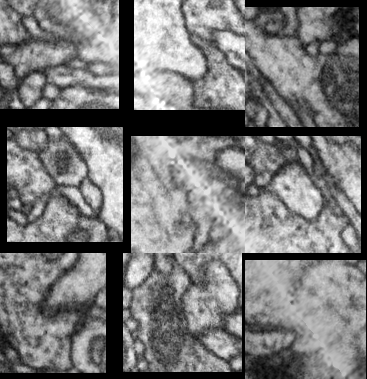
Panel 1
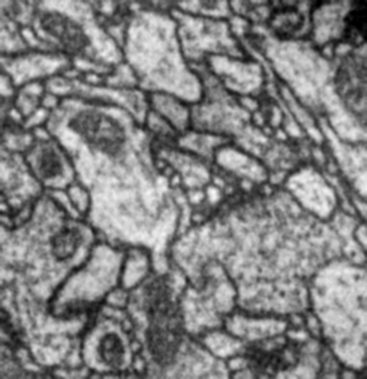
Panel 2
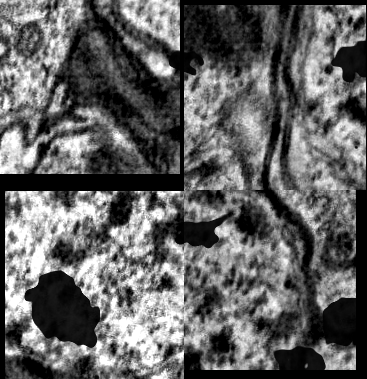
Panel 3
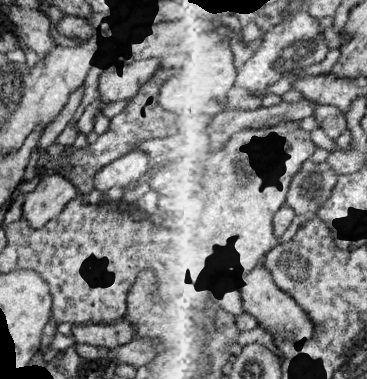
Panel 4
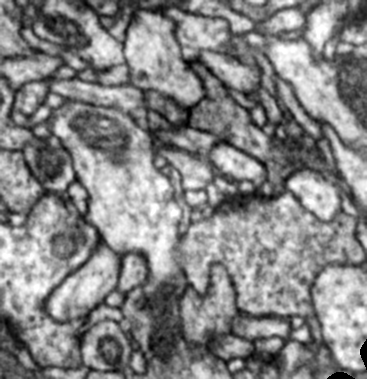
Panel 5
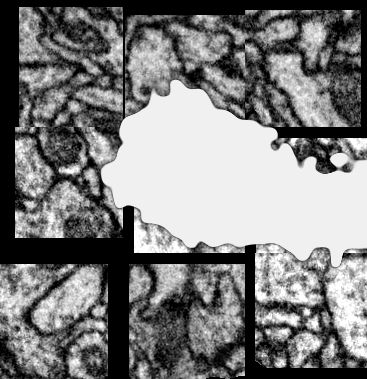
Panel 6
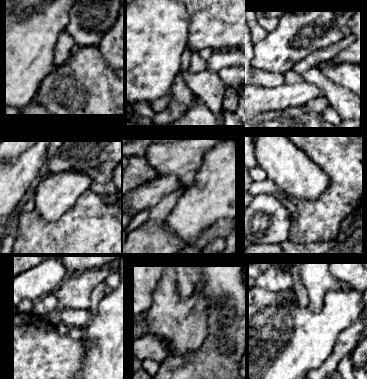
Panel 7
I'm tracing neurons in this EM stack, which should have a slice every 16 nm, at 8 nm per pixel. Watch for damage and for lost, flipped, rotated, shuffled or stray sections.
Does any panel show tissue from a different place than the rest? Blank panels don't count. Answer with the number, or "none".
3

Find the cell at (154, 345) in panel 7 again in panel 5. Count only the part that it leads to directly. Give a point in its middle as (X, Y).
(230, 346)

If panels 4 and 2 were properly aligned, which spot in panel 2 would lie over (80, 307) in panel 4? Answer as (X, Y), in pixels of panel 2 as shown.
(281, 300)

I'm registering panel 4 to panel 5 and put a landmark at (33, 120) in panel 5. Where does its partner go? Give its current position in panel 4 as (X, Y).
(327, 143)

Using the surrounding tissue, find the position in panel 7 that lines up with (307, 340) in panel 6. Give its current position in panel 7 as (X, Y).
(204, 81)

